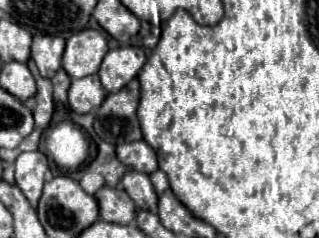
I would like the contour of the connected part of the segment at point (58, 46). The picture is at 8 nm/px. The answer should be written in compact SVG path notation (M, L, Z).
M34 36L32 58L44 78L52 78L62 62L66 40L60 36Z

